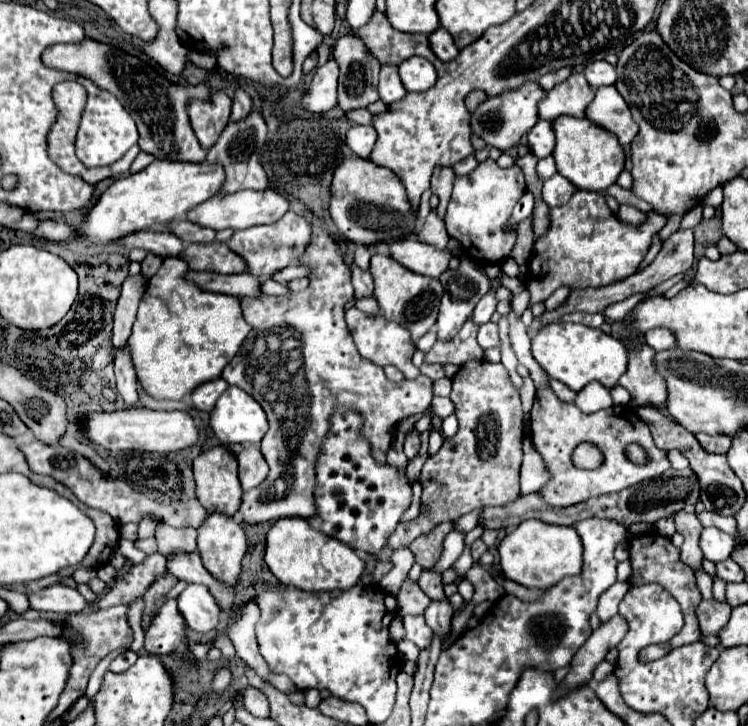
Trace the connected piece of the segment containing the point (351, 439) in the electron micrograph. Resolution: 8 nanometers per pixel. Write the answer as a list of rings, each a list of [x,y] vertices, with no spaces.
[[[336,410],[332,418],[332,430],[326,436],[322,452],[316,464],[316,506],[322,520],[320,530],[340,542],[364,550],[368,554],[380,552],[386,538],[396,528],[400,516],[406,512],[412,500],[408,480],[398,476],[390,464],[378,466],[370,456],[368,444],[360,438],[358,430],[362,418],[352,410]]]

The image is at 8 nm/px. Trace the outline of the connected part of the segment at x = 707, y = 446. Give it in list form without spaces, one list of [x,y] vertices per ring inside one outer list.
[[[696,434],[696,440],[706,452],[716,452],[716,454],[726,454],[732,446],[732,438],[726,436],[708,436],[708,434]]]

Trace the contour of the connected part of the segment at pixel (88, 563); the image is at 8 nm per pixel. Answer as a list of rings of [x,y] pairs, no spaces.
[[[82,504],[82,510],[94,520],[96,524],[96,540],[94,546],[90,548],[90,554],[82,560],[84,568],[98,568],[104,566],[106,562],[110,562],[116,546],[118,546],[118,524],[114,522],[114,518],[98,508],[90,508]]]

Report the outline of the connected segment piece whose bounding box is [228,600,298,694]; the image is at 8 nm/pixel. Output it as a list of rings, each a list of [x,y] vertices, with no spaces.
[[[254,600],[246,602],[244,608],[230,622],[228,638],[232,640],[238,658],[244,660],[246,664],[250,664],[262,680],[270,682],[276,690],[280,690],[284,694],[292,694],[292,692],[298,690],[294,686],[294,682],[290,682],[290,678],[286,678],[284,674],[274,674],[258,652],[258,642],[256,642],[256,624],[258,624],[258,620],[260,620],[258,604]]]

